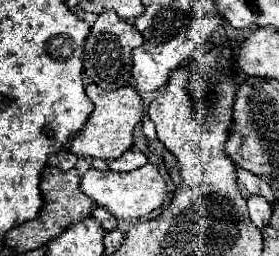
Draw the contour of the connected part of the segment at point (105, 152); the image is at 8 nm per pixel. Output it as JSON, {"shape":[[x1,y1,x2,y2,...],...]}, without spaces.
{"shape":[[88,84,86,96,92,100,94,110,92,110,88,122,84,124,80,136,74,138,70,150,78,156,90,156,90,158,102,158,102,160,120,158,122,152,126,152,134,146,134,128,142,122,144,112,146,112,140,92,136,92,136,88,132,88,132,84,126,84,114,92,102,90,96,84]]}

